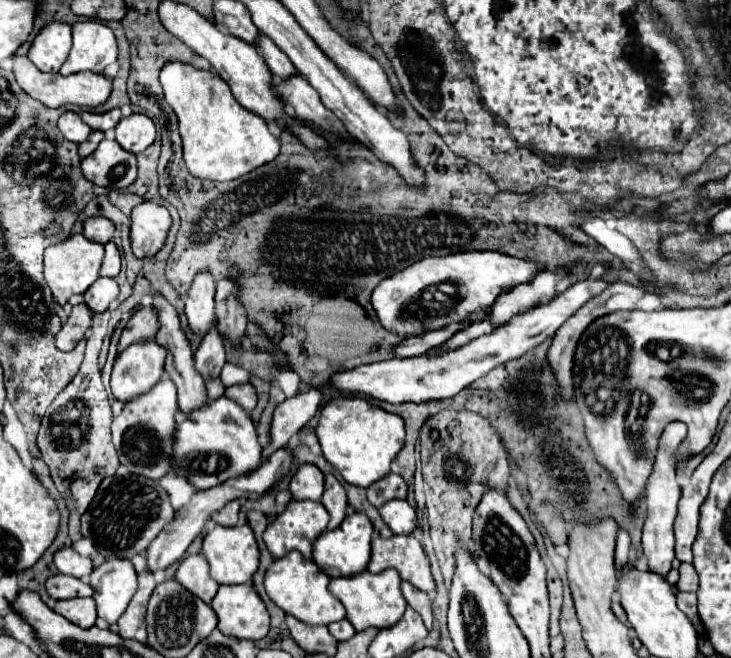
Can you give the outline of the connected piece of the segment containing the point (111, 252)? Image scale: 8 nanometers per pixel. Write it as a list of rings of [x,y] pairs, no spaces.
[[[107,242],[105,244],[105,258],[103,258],[103,266],[101,266],[101,276],[109,276],[115,278],[119,274],[119,250],[115,246],[115,242]]]

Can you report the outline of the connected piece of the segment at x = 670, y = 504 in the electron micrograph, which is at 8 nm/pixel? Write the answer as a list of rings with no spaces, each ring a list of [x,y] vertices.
[[[673,420],[665,426],[661,438],[659,438],[659,448],[655,454],[655,468],[651,472],[651,480],[647,480],[645,488],[645,504],[647,504],[647,516],[645,516],[645,526],[643,526],[643,552],[647,558],[647,564],[653,572],[659,572],[667,576],[671,570],[671,562],[675,558],[673,552],[673,520],[677,516],[677,502],[681,496],[681,488],[677,484],[677,450],[687,438],[687,424]]]

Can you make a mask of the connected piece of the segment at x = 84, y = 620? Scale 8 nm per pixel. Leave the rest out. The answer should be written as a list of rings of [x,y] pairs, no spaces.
[[[71,598],[71,600],[57,600],[53,610],[61,616],[65,616],[69,622],[81,626],[81,628],[89,628],[95,624],[97,620],[97,612],[95,612],[95,602],[93,598]]]

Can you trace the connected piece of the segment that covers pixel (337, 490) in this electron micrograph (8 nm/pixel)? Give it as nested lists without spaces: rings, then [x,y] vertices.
[[[325,474],[325,492],[323,492],[321,504],[327,508],[327,512],[331,516],[327,528],[335,530],[345,518],[347,496],[345,496],[345,488],[339,484],[339,480],[333,474]]]

